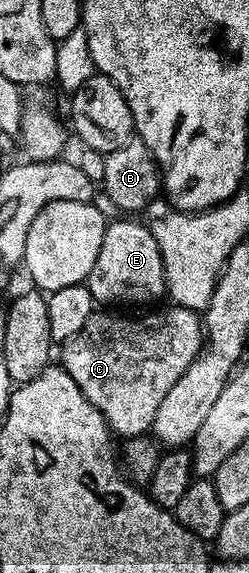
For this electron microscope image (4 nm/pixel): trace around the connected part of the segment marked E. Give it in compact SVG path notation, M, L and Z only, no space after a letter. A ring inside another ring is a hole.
M122 217L119 223L110 221L106 224L104 241L100 245L100 253L96 253L96 265L92 265L88 280L95 304L150 303L167 294L164 261L160 245L156 245L156 237L152 237L149 226L141 227L126 219L129 218Z

